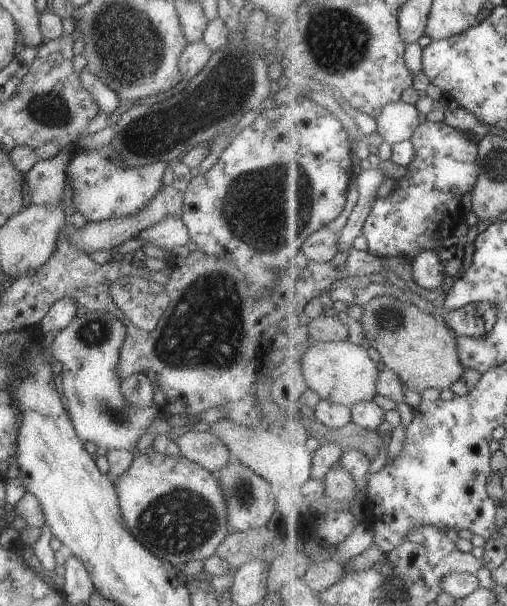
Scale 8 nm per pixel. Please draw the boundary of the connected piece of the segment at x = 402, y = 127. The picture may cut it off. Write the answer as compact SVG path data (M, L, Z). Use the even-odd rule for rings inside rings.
M404 101L389 104L377 121L379 134L392 146L412 139L422 124L420 110Z

